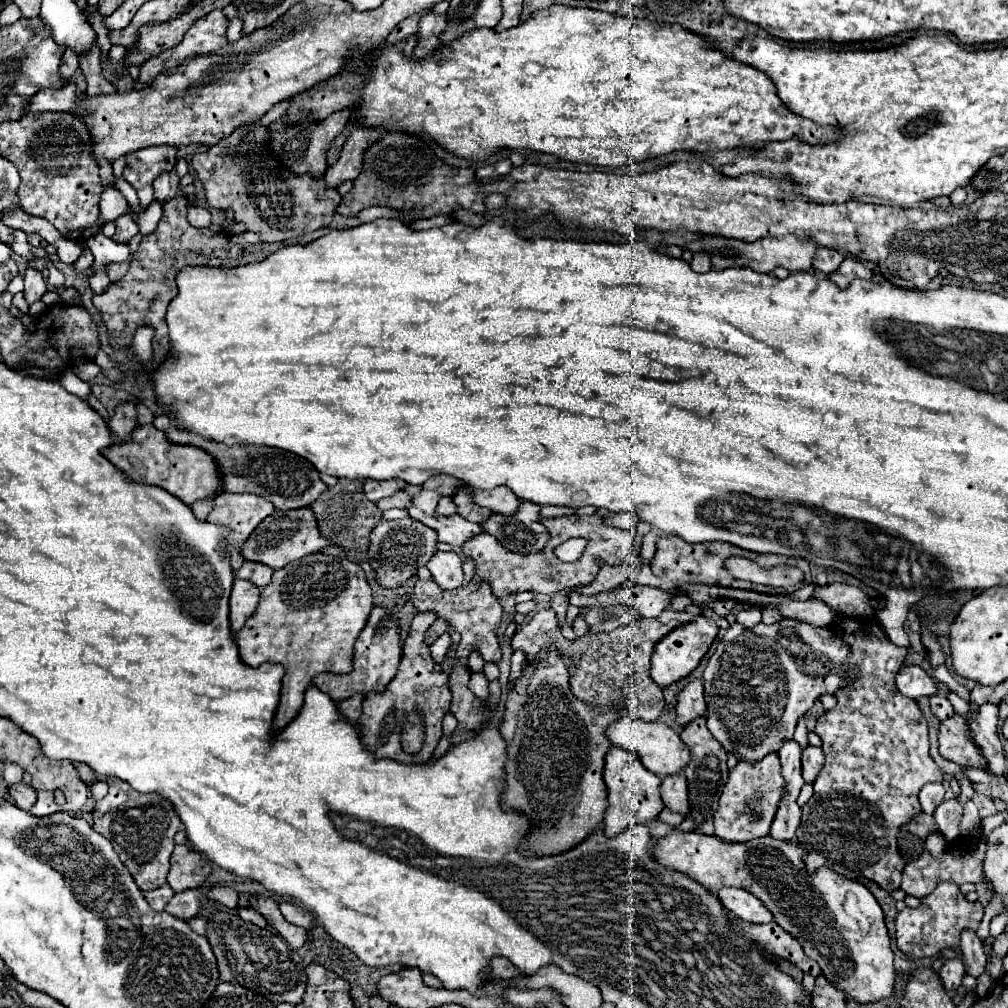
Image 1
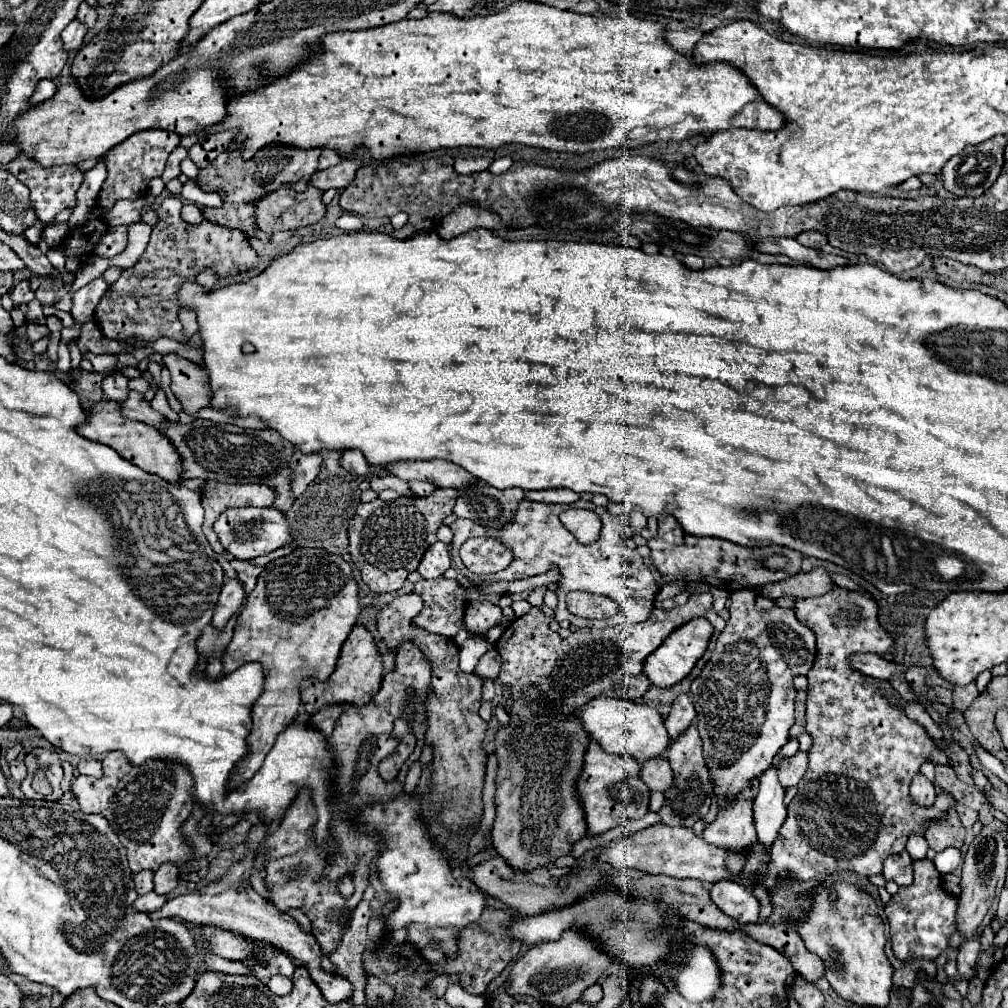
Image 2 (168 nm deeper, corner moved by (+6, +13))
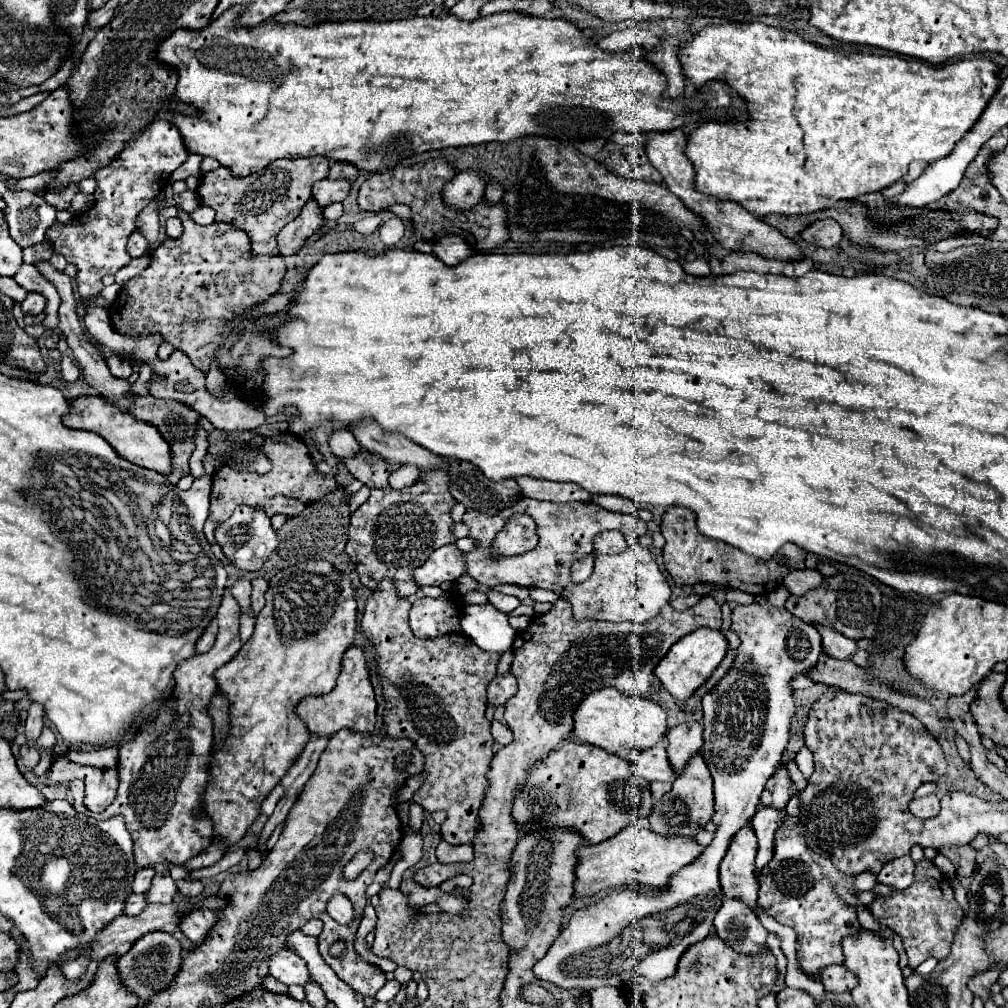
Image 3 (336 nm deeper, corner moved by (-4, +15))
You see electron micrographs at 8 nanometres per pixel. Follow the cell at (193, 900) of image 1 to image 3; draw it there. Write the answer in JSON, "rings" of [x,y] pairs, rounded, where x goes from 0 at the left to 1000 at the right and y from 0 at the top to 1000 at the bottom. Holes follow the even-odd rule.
{"rings":[[[141,886],[141,888],[129,888],[127,890],[127,894],[125,894],[125,900],[123,900],[123,906],[125,908],[135,908],[135,906],[139,906],[139,902],[143,902],[145,900],[145,888]]]}

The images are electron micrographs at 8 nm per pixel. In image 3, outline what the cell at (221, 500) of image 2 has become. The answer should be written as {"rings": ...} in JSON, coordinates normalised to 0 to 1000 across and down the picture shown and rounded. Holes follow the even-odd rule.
{"rings":[[[282,428],[272,434],[254,432],[250,436],[248,443],[250,445],[260,443],[270,459],[270,465],[264,471],[246,469],[246,467],[232,467],[226,461],[222,461],[218,467],[214,467],[212,479],[210,479],[210,493],[208,493],[208,515],[212,517],[212,521],[216,521],[218,517],[224,517],[236,501],[258,501],[258,499],[264,499],[270,491],[294,493],[302,501],[306,501],[306,499],[313,499],[321,491],[333,487],[331,473],[319,471],[313,467],[313,459],[308,455],[304,439],[298,434],[288,432],[288,428]]]}

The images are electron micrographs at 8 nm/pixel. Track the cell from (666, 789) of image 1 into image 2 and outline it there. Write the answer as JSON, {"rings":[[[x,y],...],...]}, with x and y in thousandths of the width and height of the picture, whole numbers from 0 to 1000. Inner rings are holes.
{"rings":[[[655,749],[653,753],[645,753],[637,759],[635,771],[643,779],[645,785],[661,787],[667,781],[667,761],[661,753],[661,749]]]}

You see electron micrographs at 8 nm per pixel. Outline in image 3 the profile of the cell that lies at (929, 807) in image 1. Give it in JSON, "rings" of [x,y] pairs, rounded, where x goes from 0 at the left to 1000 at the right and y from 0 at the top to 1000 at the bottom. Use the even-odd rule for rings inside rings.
{"rings":[[[919,789],[903,797],[903,807],[911,813],[925,813],[931,809],[931,805],[933,805],[933,793],[929,789]]]}

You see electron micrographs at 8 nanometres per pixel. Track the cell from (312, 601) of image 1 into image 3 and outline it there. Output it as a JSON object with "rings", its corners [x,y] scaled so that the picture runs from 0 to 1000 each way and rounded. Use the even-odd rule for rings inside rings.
{"rings":[[[306,557],[306,559],[298,559],[294,563],[288,563],[288,564],[282,564],[278,568],[274,568],[268,576],[268,582],[264,586],[264,600],[262,604],[258,606],[258,610],[254,612],[254,622],[252,622],[252,630],[242,638],[242,642],[238,644],[236,652],[232,652],[226,660],[218,662],[214,668],[212,668],[212,674],[216,678],[216,684],[218,688],[226,693],[226,709],[228,709],[228,723],[226,723],[226,729],[224,733],[218,737],[218,739],[212,739],[212,749],[210,749],[210,755],[206,759],[206,779],[204,779],[204,785],[200,789],[200,807],[210,814],[210,830],[212,832],[218,832],[224,840],[230,840],[232,836],[236,836],[244,824],[248,822],[248,818],[254,814],[254,811],[258,809],[258,799],[260,795],[266,791],[266,787],[280,775],[280,771],[284,769],[284,765],[290,761],[290,757],[298,751],[298,747],[302,745],[304,737],[308,735],[308,727],[304,723],[304,719],[294,713],[294,707],[292,707],[292,701],[298,697],[298,693],[306,691],[306,689],[321,689],[321,688],[327,688],[333,680],[333,674],[337,670],[337,656],[339,656],[339,650],[341,646],[349,640],[351,636],[351,628],[353,628],[353,594],[351,594],[351,584],[349,584],[349,578],[345,574],[345,570],[339,570],[335,568],[327,559],[323,557]]]}

